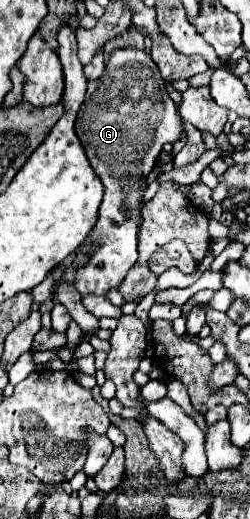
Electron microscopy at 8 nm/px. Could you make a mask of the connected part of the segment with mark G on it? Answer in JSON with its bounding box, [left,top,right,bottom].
[75,49,185,295]

